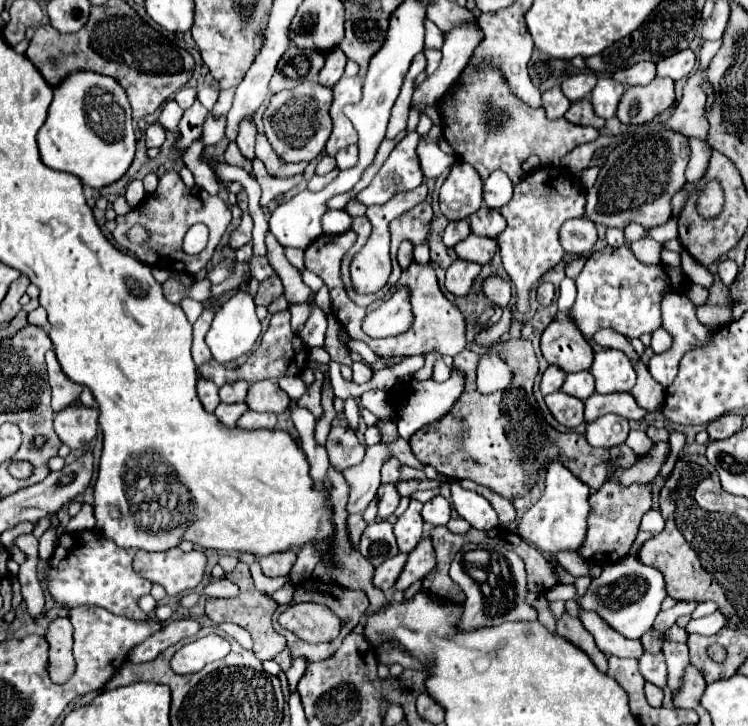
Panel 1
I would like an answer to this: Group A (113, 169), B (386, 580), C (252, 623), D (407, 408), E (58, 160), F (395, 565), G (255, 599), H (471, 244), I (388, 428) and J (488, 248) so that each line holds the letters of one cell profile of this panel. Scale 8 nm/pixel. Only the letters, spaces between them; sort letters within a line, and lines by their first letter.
A E
B F
C G
D
H J
I

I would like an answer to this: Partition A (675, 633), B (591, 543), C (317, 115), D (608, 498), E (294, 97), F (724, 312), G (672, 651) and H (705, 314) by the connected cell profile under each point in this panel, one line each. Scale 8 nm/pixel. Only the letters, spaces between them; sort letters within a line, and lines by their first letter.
A
B D
C E
F H
G

